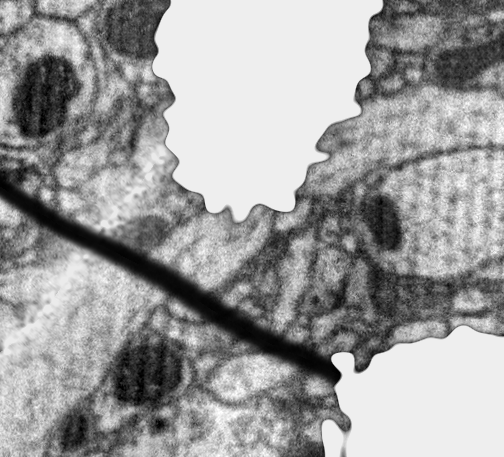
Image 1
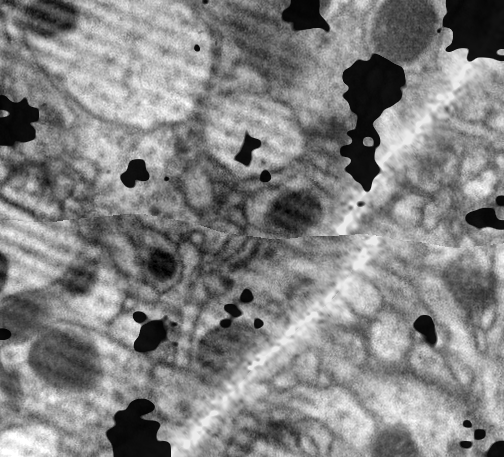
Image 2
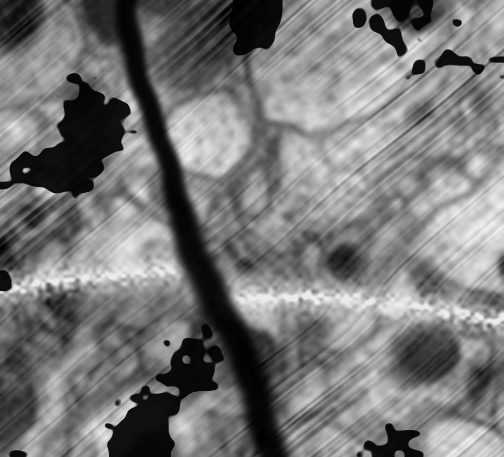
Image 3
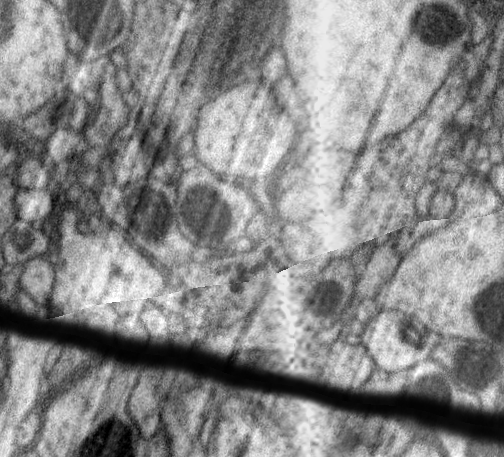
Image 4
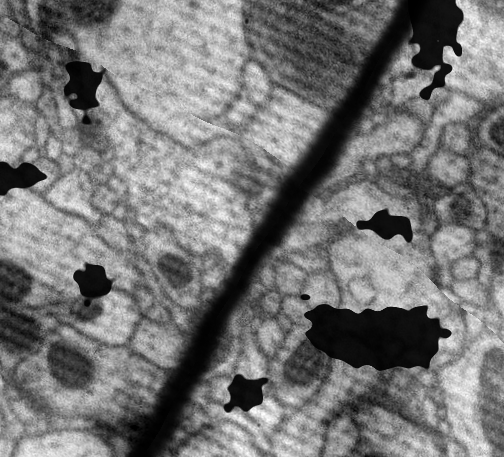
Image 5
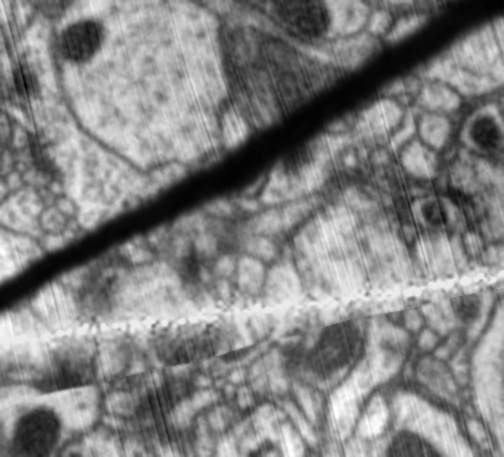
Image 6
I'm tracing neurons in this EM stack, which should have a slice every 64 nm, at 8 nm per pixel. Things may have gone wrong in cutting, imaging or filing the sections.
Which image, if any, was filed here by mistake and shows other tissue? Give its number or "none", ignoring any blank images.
1

